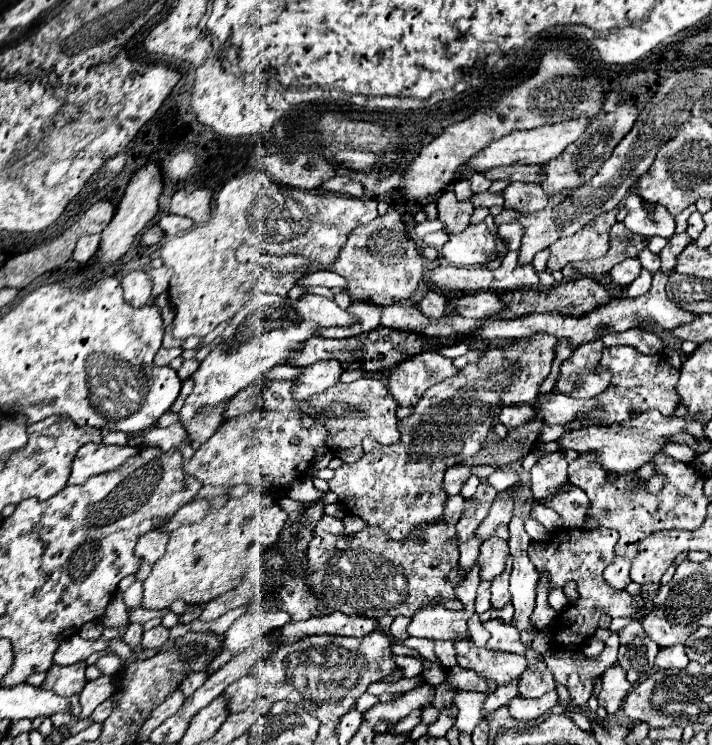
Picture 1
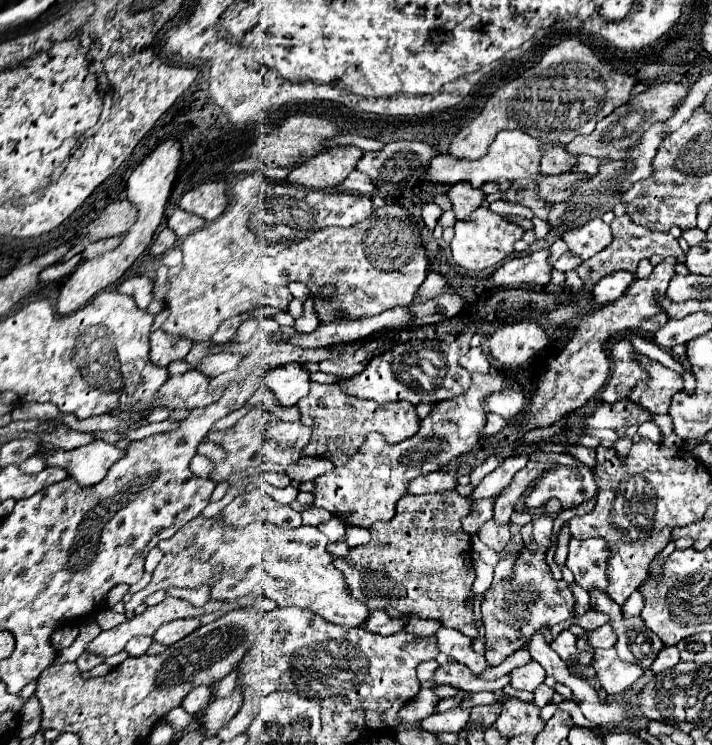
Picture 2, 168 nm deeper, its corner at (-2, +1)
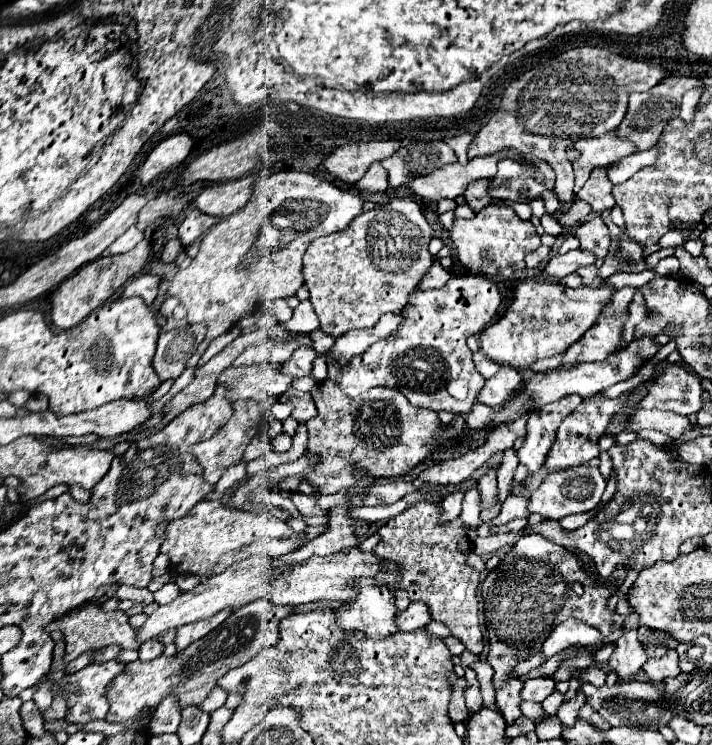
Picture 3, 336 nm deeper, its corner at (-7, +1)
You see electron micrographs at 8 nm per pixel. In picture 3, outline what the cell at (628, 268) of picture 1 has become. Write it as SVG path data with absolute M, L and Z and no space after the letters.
M525 277L513 287L513 303L507 307L503 317L489 325L481 335L481 349L495 363L511 365L515 369L527 369L533 361L553 357L569 349L583 337L587 327L595 323L599 311L607 305L613 287L605 285L599 289L577 287L569 289L559 281L545 277Z

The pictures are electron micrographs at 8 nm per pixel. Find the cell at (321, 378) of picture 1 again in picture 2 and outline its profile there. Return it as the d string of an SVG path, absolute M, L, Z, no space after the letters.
M288 363L266 373L266 387L274 391L284 407L294 407L310 391L310 371L300 363Z

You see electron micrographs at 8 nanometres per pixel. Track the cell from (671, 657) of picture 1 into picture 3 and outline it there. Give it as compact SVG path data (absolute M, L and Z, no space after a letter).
M667 651L663 657L659 659L649 659L645 665L643 665L643 671L647 673L647 677L651 681L665 681L669 677L677 677L681 671L679 671L679 657L677 657L677 651Z

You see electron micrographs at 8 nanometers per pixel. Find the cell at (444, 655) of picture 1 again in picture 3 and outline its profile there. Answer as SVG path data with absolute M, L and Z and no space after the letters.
M434 620L431 621L431 623L429 623L425 629L428 635L431 637L445 638L450 635L450 631L445 625Z

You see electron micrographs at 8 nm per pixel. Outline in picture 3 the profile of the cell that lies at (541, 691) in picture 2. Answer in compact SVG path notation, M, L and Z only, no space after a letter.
M555 691L553 695L549 695L549 697L547 697L547 699L541 703L541 707L543 707L543 711L545 711L545 713L555 715L561 703L563 703L563 695L561 695L559 691Z

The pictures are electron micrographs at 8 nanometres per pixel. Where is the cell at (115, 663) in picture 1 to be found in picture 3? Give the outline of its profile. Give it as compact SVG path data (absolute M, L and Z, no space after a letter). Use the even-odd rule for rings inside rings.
M105 661L105 663L91 663L85 669L65 675L59 681L59 695L67 703L67 713L65 721L75 723L75 725L87 725L91 721L101 721L107 711L107 687L111 681L123 673L127 663L121 661ZM77 683L77 691L69 691L67 685Z

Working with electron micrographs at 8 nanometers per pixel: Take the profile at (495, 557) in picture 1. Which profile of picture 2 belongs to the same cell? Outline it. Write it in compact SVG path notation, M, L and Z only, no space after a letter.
M490 519L490 523L484 523L484 527L480 527L478 537L480 537L480 541L486 547L494 549L496 553L502 553L504 547L506 547L506 543L510 541L510 527L508 525L506 527L498 527L494 523L494 519Z

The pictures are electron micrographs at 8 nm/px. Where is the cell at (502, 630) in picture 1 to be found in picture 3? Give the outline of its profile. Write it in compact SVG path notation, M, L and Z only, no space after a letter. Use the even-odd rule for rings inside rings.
M523 535L499 561L497 569L483 579L481 595L485 601L485 623L489 633L487 661L495 671L493 683L497 691L497 705L501 707L507 723L513 723L521 715L519 693L523 689L523 681L513 677L511 671L517 663L527 661L541 651L555 625L571 617L585 619L587 625L597 627L597 631L605 637L623 627L623 617L617 611L609 611L607 603L617 593L617 587L627 579L627 569L617 567L611 579L613 581L585 571L583 561L575 553L555 547L555 543L547 543L541 535ZM577 581L585 587L583 597L573 591L573 583Z

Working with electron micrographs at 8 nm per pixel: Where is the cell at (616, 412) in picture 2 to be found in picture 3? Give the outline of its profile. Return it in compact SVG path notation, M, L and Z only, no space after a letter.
M639 409L629 421L627 421L629 431L641 431L641 429L655 429L667 433L671 439L679 439L685 431L693 429L689 417L675 415L671 411L647 411Z

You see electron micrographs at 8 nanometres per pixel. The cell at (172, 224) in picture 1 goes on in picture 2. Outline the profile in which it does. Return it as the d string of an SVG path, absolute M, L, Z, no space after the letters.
M176 209L170 217L168 217L168 227L178 235L178 239L190 235L192 231L200 229L206 221L198 215L192 215L188 211L182 211L182 209Z

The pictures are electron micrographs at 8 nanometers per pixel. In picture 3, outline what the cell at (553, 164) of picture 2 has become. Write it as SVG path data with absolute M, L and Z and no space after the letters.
M615 131L603 133L599 137L581 139L573 147L581 153L581 157L575 161L575 193L585 185L585 181L589 179L589 173L595 167L607 167L609 163L615 163L619 157L625 157L631 153L629 141L619 139Z

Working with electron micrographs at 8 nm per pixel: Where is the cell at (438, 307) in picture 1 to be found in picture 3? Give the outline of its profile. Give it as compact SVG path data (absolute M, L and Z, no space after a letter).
M435 261L433 267L429 267L427 275L421 279L419 289L439 289L439 287L445 287L445 283L447 283L449 279L451 279L449 271L445 271L439 261Z

